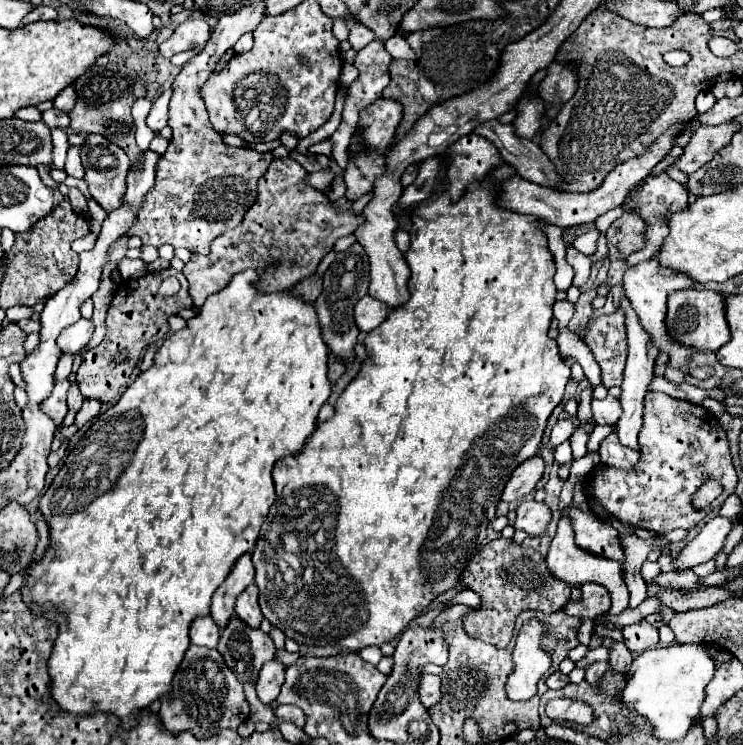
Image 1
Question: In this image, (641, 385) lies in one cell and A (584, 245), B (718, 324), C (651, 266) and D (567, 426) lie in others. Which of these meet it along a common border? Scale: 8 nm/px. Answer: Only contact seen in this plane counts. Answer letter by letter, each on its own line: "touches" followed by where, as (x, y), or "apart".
A: apart
B: apart
C: touches (641, 323)
D: apart

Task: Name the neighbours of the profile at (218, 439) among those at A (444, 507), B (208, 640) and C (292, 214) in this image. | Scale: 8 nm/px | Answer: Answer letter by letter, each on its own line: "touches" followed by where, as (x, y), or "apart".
A: touches (274, 484)
B: touches (190, 626)
C: touches (255, 286)

